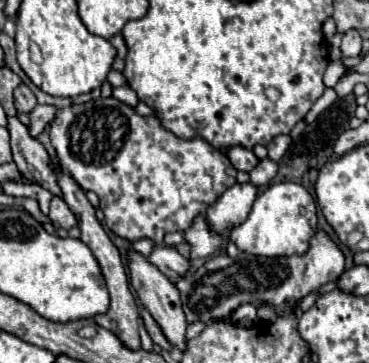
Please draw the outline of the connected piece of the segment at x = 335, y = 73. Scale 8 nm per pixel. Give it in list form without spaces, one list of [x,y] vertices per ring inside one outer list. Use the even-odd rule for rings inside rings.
[[[340,34],[332,36],[330,38],[330,62],[328,62],[328,68],[324,72],[324,86],[326,88],[332,88],[340,76],[346,72],[346,66],[342,64],[342,52],[340,52]]]

